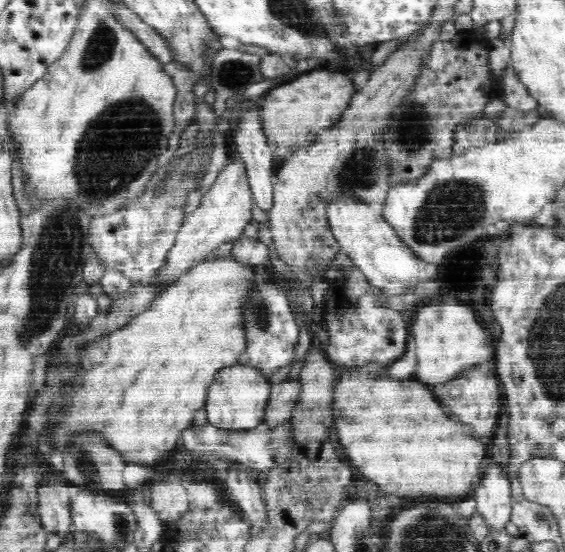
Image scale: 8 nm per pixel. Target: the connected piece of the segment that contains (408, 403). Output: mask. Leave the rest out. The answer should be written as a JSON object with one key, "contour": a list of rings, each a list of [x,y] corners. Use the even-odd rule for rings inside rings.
{"contour":[[[366,371],[343,373],[335,388],[333,409],[341,445],[349,460],[360,472],[380,484],[380,488],[394,496],[406,498],[434,498],[434,500],[464,500],[471,497],[482,480],[480,468],[488,454],[488,444],[480,438],[464,434],[464,424],[450,416],[450,408],[440,404],[428,384],[396,380],[385,374],[372,375]]]}

